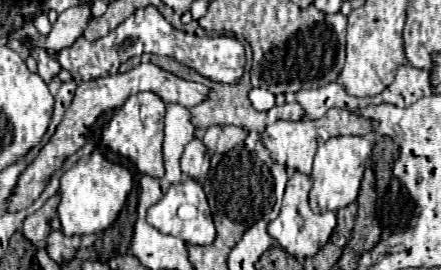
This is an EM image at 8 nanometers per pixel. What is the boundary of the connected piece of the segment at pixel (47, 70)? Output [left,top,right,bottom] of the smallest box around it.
[31,49,61,83]

